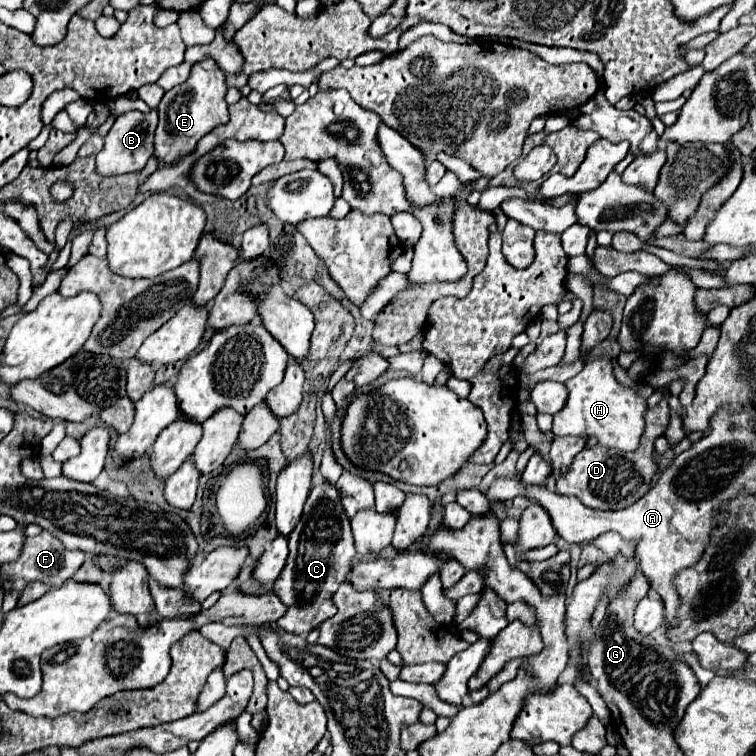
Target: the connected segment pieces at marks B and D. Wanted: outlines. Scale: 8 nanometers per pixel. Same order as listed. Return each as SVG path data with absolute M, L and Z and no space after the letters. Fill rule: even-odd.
M128 111L120 115L116 123L112 125L110 133L106 135L104 149L96 155L96 171L102 171L102 175L122 175L122 173L142 171L146 161L152 157L152 149L154 149L152 141L154 141L156 123L158 123L156 111L148 111L148 113Z
M662 399L656 407L648 409L644 413L644 433L642 433L642 441L638 445L636 451L632 453L624 453L624 451L614 451L614 449L606 449L602 445L594 445L594 447L584 447L572 461L570 469L556 479L556 493L560 495L574 495L578 497L586 507L590 509L622 509L628 507L630 503L636 503L642 495L646 495L646 491L650 489L650 481L652 475L656 473L656 465L652 461L652 453L654 453L654 441L656 437L664 435L666 425L668 425L668 401Z

